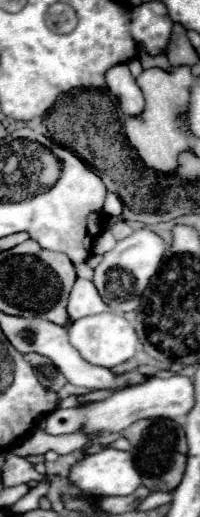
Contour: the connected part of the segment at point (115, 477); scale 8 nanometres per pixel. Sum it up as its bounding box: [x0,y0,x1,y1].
[68,448,140,496]

